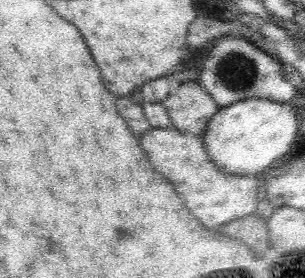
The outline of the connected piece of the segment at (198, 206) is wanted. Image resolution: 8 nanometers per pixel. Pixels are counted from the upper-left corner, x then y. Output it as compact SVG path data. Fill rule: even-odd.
M151 127L138 138L152 167L174 185L177 193L185 198L190 213L198 217L204 227L216 229L218 226L255 213L259 202L256 177L228 175L216 167L205 150L202 136L178 131L174 127Z

